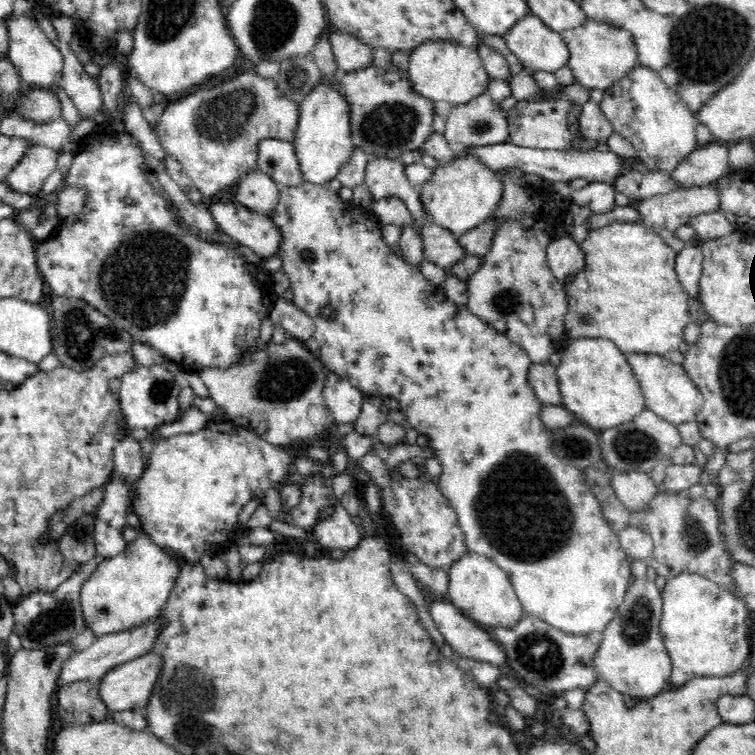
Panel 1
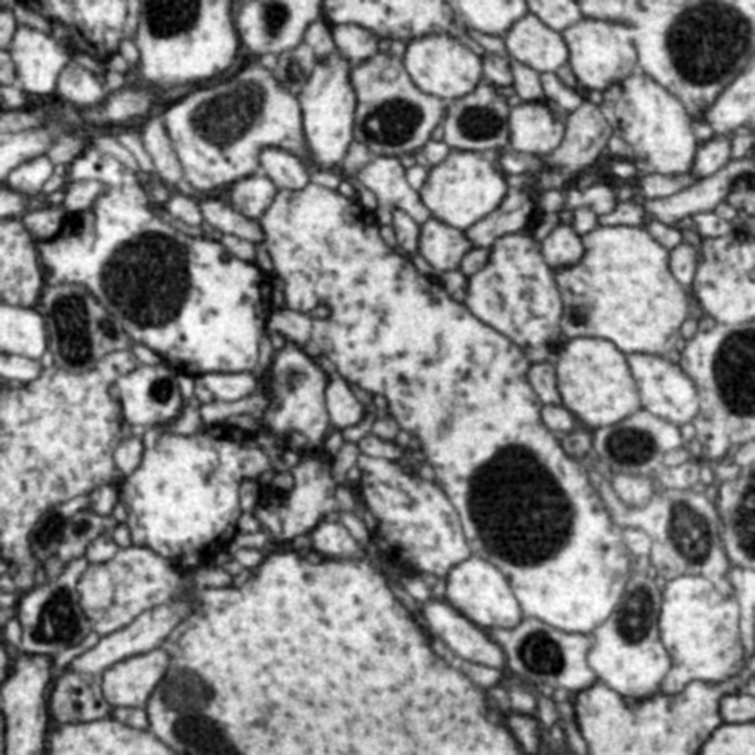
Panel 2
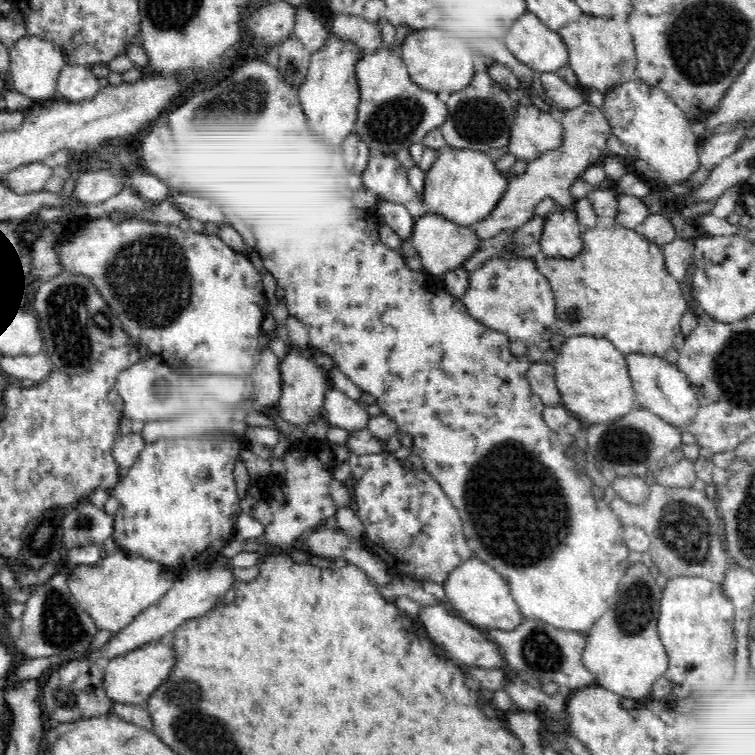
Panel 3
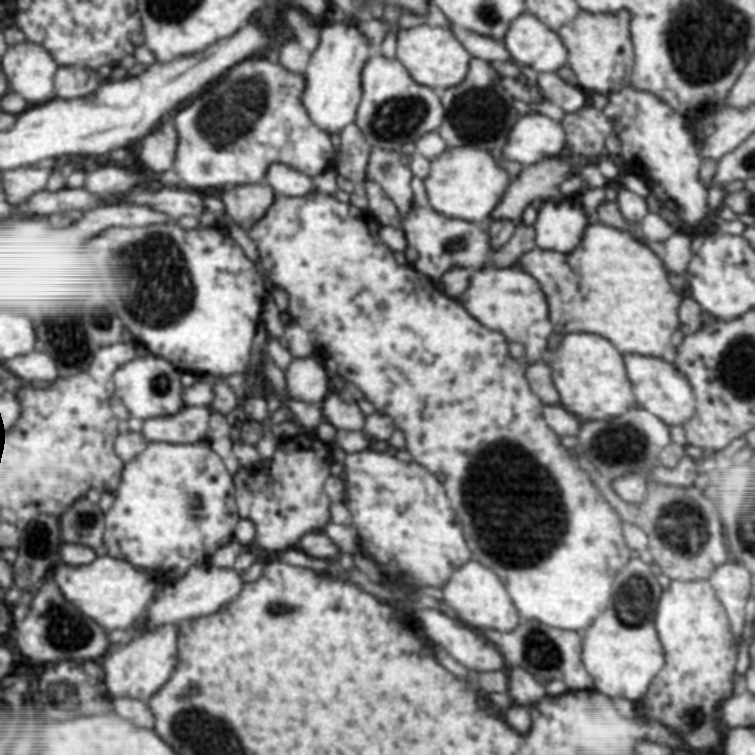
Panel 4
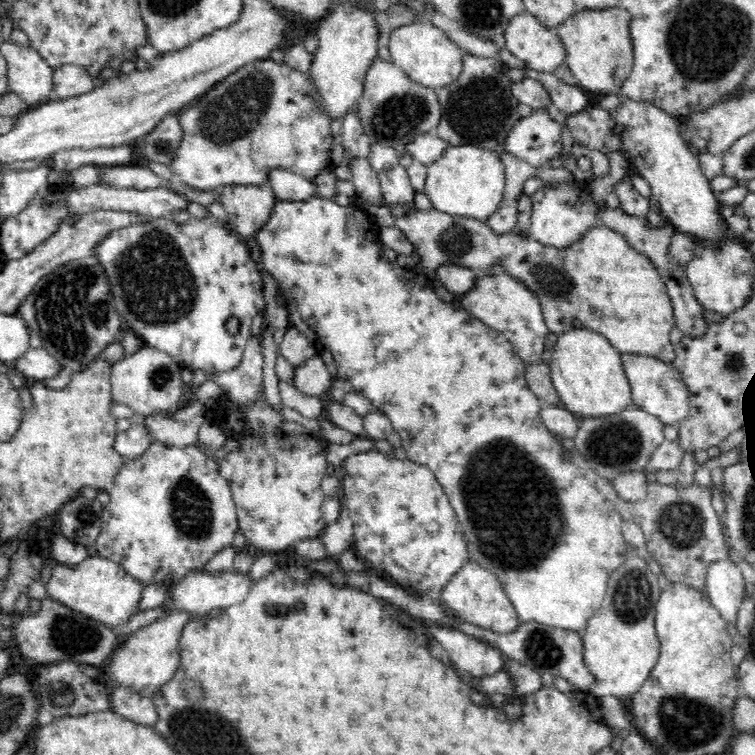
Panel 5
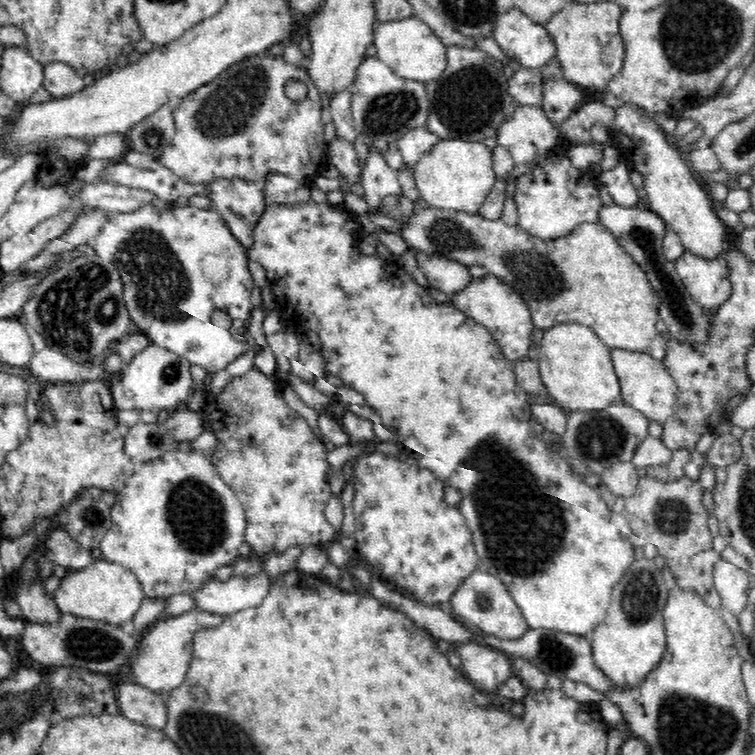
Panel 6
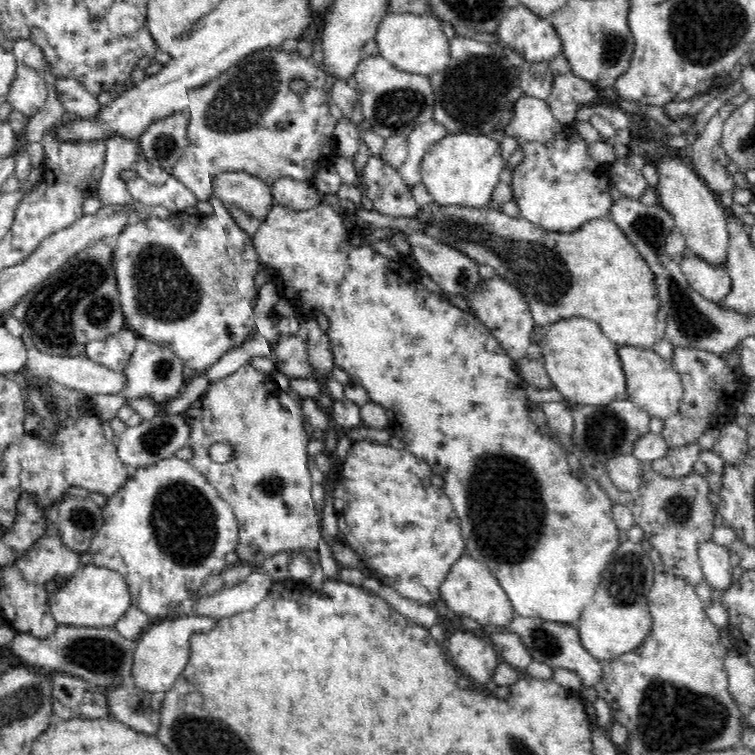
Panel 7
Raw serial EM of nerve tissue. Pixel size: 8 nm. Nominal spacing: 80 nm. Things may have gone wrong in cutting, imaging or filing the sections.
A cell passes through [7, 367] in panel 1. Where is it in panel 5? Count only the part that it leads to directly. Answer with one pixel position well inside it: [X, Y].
[38, 364]

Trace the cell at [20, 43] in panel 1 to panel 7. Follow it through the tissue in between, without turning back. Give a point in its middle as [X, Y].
[29, 92]

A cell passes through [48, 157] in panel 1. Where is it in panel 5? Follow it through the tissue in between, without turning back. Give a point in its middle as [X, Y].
[19, 188]

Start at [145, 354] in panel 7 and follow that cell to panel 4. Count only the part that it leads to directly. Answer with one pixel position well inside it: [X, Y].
[150, 386]

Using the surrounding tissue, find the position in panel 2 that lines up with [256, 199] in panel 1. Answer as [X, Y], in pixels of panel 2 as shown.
[256, 199]

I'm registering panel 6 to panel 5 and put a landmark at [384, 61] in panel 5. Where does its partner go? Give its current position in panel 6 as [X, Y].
[375, 57]

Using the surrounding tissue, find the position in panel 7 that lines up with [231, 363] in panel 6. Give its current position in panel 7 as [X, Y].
[225, 368]

